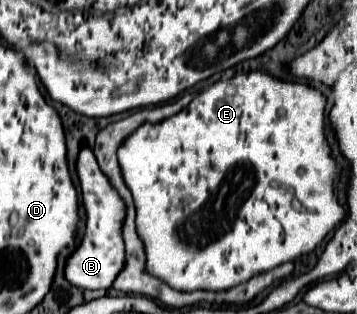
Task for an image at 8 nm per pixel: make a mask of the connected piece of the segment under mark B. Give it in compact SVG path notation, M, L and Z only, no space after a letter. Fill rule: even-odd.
M84 148L80 152L76 168L86 208L86 232L80 248L76 248L76 252L66 262L66 278L82 290L108 290L114 284L114 276L122 272L122 266L126 262L126 250L120 232L126 218L126 204L122 204L122 198L118 198L118 190L114 190L106 174L102 174L90 148Z

